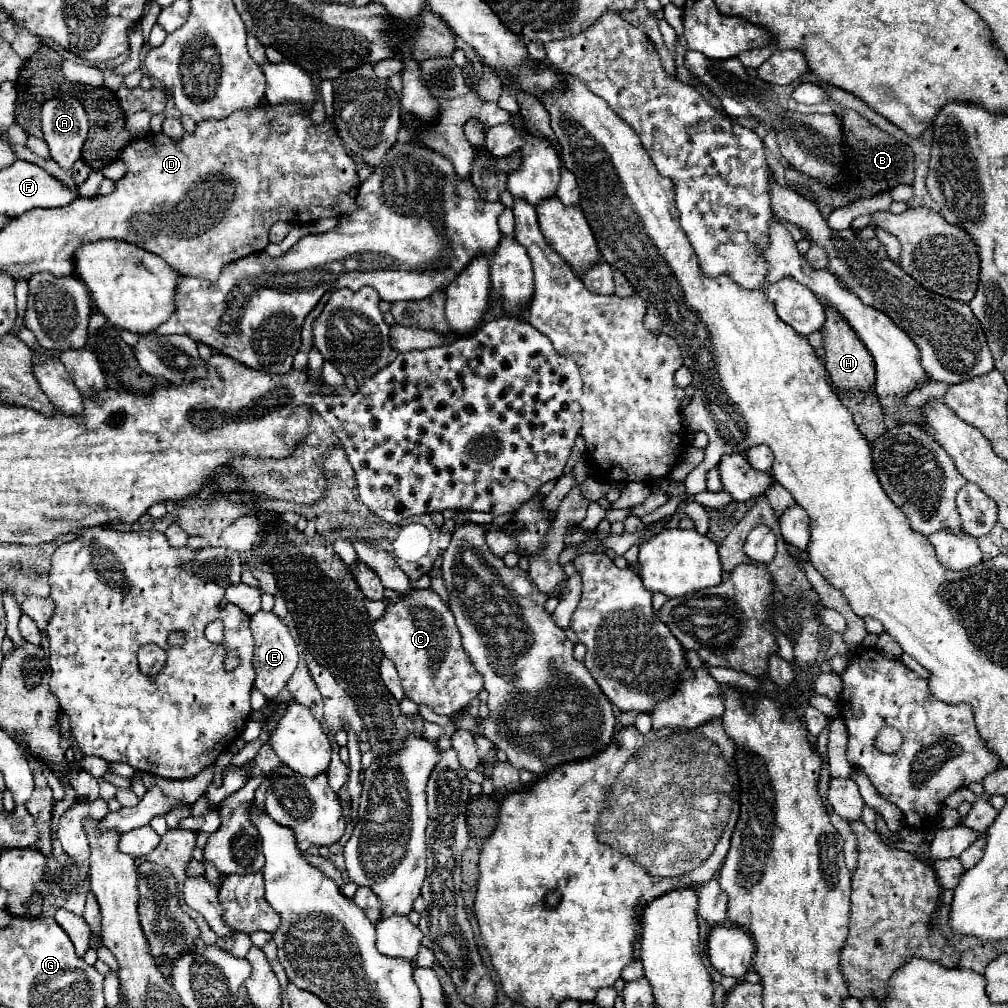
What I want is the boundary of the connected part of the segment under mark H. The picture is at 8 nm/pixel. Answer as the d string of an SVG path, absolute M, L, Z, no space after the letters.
M826 306L826 322L820 332L824 336L824 366L832 384L838 388L872 388L876 376L872 356L858 338L858 334L850 328L850 324L842 320L842 314L836 308Z

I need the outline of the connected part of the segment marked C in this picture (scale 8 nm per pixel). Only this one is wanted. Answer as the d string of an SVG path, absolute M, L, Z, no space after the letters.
M412 590L400 602L388 602L382 620L374 622L376 636L402 680L404 696L416 704L426 704L434 712L452 716L460 712L482 690L482 676L466 656L454 616L434 590Z

